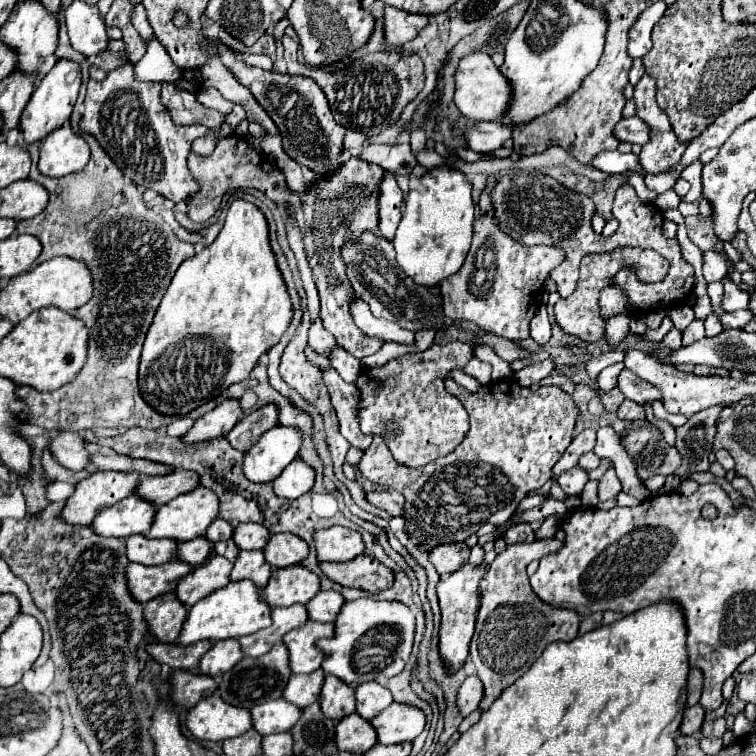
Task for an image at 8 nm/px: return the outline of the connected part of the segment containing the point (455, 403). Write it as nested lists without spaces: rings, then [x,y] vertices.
[[[449,342],[449,344],[433,344],[425,352],[401,356],[389,360],[381,368],[365,368],[359,372],[355,386],[359,390],[359,406],[357,418],[363,434],[381,436],[391,450],[397,464],[419,468],[441,456],[453,452],[469,432],[469,416],[463,404],[445,390],[444,382],[453,368],[463,368],[473,358],[473,350],[465,342]]]

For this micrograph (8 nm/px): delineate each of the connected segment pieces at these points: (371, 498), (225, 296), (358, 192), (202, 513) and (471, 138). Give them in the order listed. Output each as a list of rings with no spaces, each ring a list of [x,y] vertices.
[[[383,490],[383,492],[365,492],[365,498],[369,504],[387,510],[391,516],[401,516],[403,508],[403,496],[393,490]]]
[[[235,198],[217,240],[177,268],[155,312],[139,364],[139,392],[143,400],[163,416],[187,416],[187,412],[215,400],[231,384],[245,380],[257,358],[279,342],[291,318],[291,300],[269,246],[267,220],[257,206]]]
[[[351,158],[341,166],[341,172],[333,172],[329,180],[321,180],[321,176],[317,176],[317,186],[301,196],[301,200],[305,202],[303,212],[309,220],[305,232],[305,254],[317,278],[323,326],[335,336],[341,348],[345,348],[359,360],[375,354],[383,346],[383,340],[365,336],[349,316],[349,300],[355,296],[355,292],[353,288],[349,288],[349,280],[345,276],[345,264],[341,260],[341,240],[349,236],[349,228],[353,228],[353,232],[365,232],[365,228],[369,228],[371,232],[379,232],[377,184],[381,182],[383,174],[385,170],[381,166],[371,164],[363,158]]]
[[[207,488],[185,492],[159,506],[147,538],[171,538],[177,542],[203,536],[205,528],[217,518],[217,496]]]
[[[477,122],[473,128],[463,132],[463,140],[467,142],[467,148],[475,152],[497,150],[507,138],[511,138],[511,130],[501,128],[501,124],[497,122]]]

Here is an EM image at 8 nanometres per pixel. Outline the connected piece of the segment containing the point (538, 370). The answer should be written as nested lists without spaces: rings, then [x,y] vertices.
[[[548,358],[542,363],[531,364],[515,372],[514,377],[521,386],[530,387],[534,382],[539,382],[543,378],[550,376],[555,366],[555,360]]]

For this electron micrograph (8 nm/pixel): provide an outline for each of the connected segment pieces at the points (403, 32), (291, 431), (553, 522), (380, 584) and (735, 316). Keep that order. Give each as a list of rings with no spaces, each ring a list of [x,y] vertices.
[[[385,6],[383,12],[383,24],[385,24],[385,42],[387,46],[401,46],[413,40],[425,26],[427,26],[427,16],[421,14],[409,14],[401,12],[397,8]]]
[[[275,426],[265,432],[243,458],[243,474],[251,482],[273,482],[297,458],[301,434],[295,428]]]
[[[549,516],[549,518],[545,518],[543,520],[543,524],[541,524],[541,528],[535,532],[535,538],[553,538],[553,534],[557,532],[557,528],[559,528],[559,518],[557,516]]]
[[[365,554],[349,562],[321,562],[319,568],[329,580],[347,588],[365,590],[369,594],[377,594],[393,584],[393,572],[379,560]]]
[[[735,310],[735,312],[725,312],[723,316],[719,316],[721,324],[725,330],[731,330],[731,328],[743,328],[749,320],[753,318],[753,314],[749,310]]]

